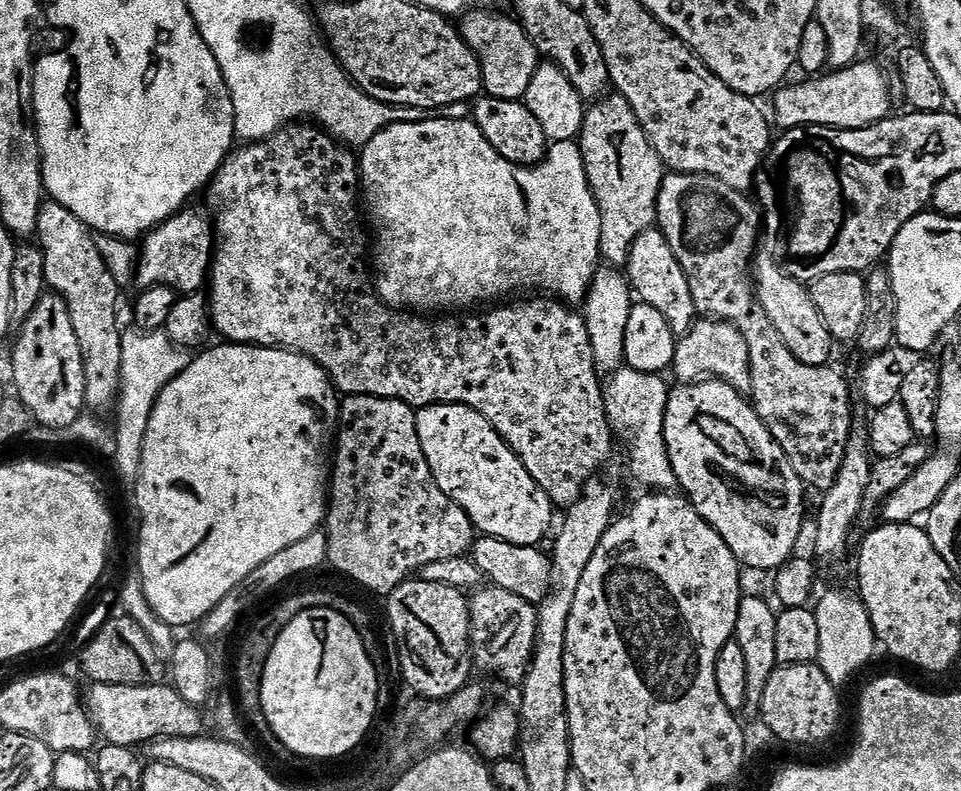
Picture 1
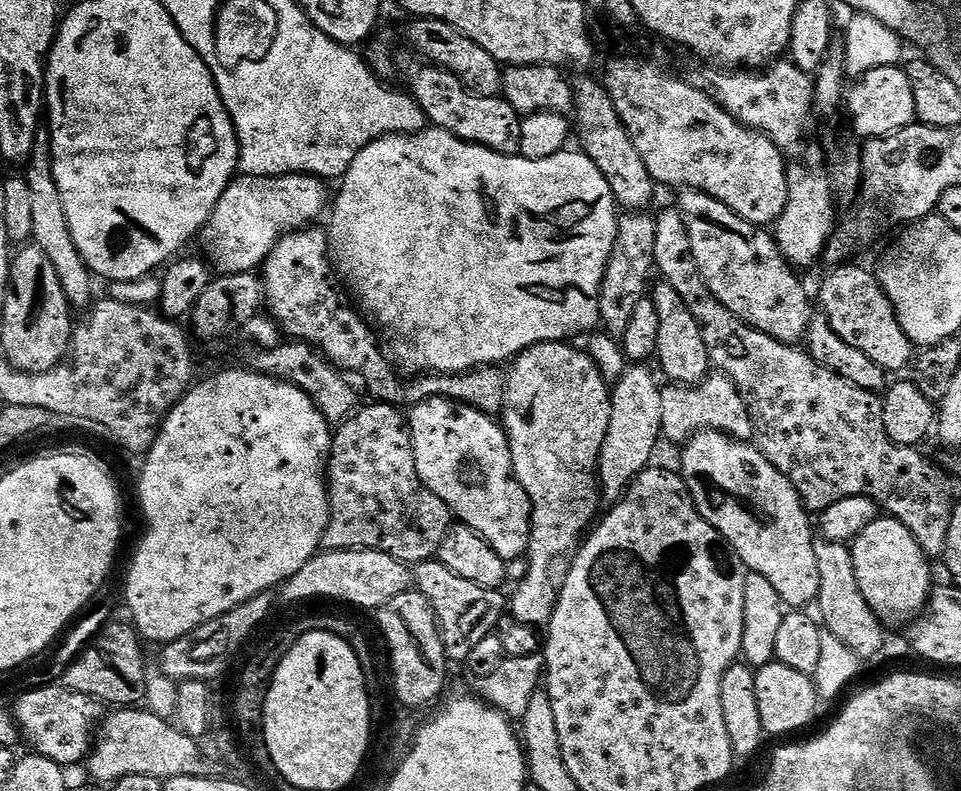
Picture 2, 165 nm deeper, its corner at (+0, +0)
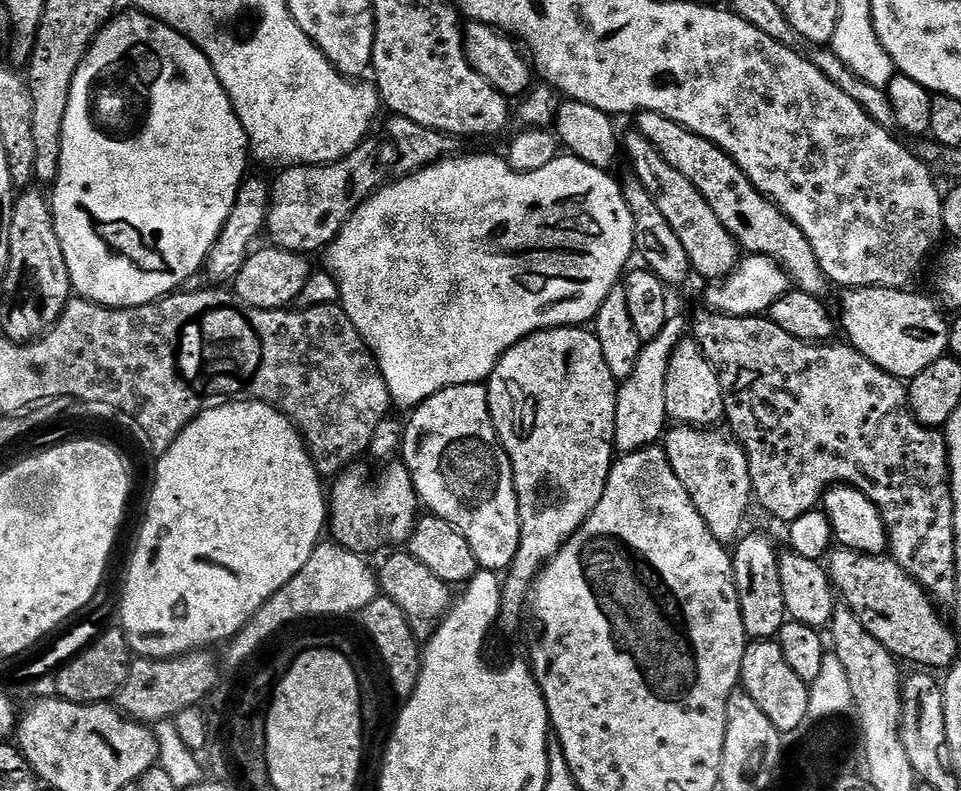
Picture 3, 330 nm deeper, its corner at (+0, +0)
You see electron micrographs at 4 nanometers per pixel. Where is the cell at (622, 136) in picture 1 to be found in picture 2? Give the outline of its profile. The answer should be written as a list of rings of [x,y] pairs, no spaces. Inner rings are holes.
[[[636,210],[619,217],[618,231],[614,246],[610,250],[608,265],[604,271],[604,281],[600,287],[600,324],[608,335],[623,338],[626,326],[638,302],[646,299],[650,292],[648,279],[654,276],[654,234],[656,222],[647,211]]]

